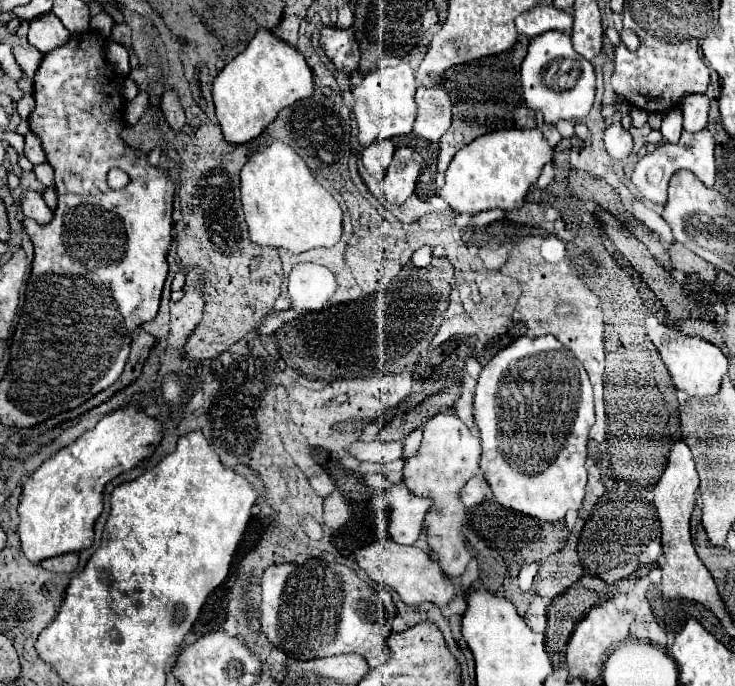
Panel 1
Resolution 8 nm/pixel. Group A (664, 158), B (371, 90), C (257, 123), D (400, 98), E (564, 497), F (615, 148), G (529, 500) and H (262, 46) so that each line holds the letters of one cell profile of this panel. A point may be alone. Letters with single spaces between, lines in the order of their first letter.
A
B D
C H
E G
F

